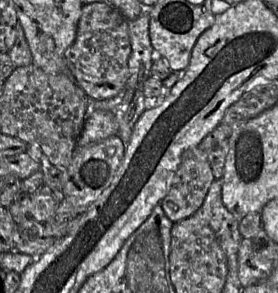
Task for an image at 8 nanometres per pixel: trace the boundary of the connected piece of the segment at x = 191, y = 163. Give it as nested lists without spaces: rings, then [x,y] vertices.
[[[199,146],[192,147],[183,154],[168,193],[159,205],[173,223],[189,218],[203,204],[214,180],[205,152]]]

